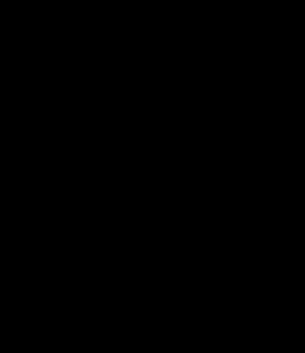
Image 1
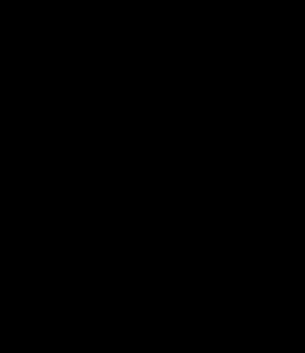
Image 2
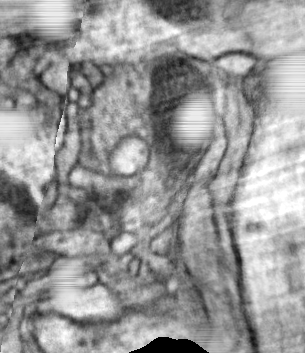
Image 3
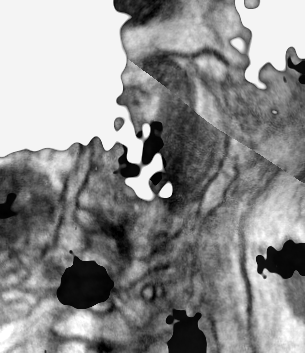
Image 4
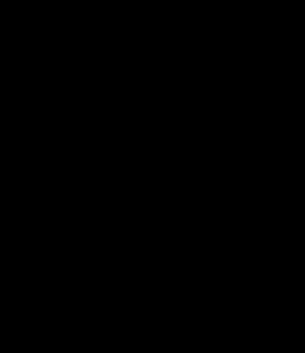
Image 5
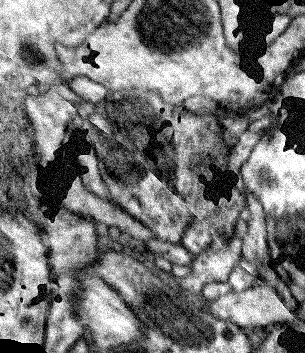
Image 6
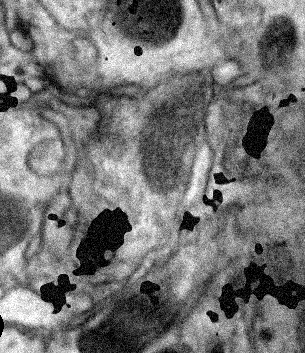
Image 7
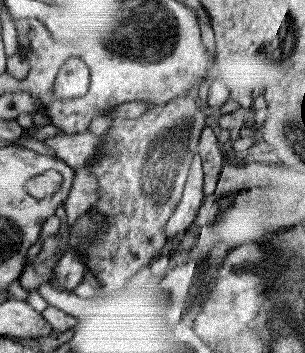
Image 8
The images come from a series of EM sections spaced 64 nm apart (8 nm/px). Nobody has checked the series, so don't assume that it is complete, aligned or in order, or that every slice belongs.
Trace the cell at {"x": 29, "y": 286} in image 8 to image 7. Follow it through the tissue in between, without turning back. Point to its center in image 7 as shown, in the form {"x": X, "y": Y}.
{"x": 56, "y": 265}

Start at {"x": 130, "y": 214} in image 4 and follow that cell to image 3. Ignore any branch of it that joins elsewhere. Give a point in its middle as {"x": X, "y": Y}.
{"x": 169, "y": 103}

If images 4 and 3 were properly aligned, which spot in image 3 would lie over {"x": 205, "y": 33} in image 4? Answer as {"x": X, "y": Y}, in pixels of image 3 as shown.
{"x": 228, "y": 37}

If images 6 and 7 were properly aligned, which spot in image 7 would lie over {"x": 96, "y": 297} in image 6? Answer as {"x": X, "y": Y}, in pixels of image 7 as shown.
{"x": 204, "y": 306}

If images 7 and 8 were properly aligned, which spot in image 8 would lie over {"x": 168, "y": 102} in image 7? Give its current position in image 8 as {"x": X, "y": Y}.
{"x": 166, "y": 125}

